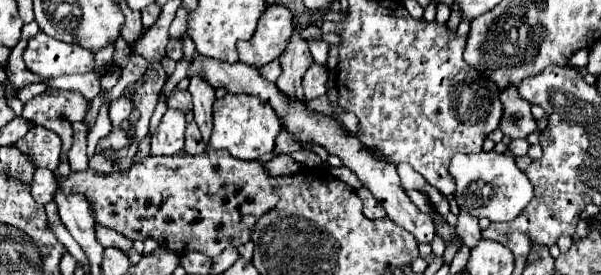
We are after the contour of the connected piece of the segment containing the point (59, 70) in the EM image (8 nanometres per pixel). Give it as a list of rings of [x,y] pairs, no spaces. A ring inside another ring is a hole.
[[[40,31],[28,41],[24,49],[24,63],[32,73],[42,77],[60,77],[68,73],[92,71],[94,53],[82,49],[80,45],[52,39]]]

